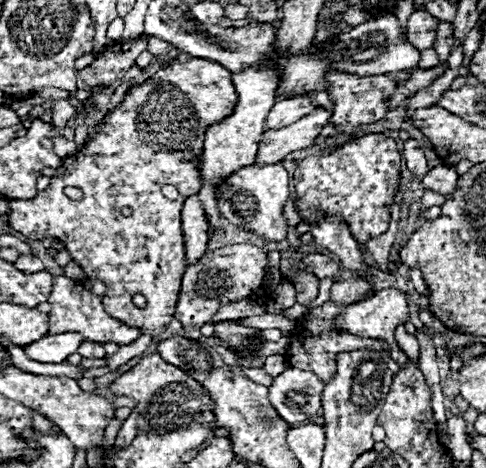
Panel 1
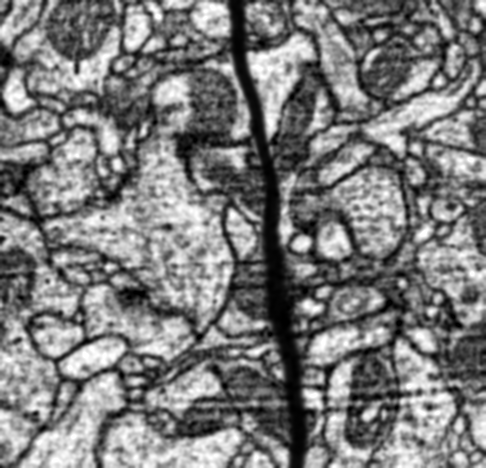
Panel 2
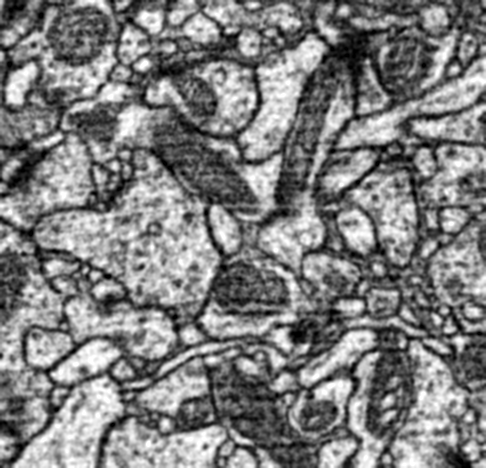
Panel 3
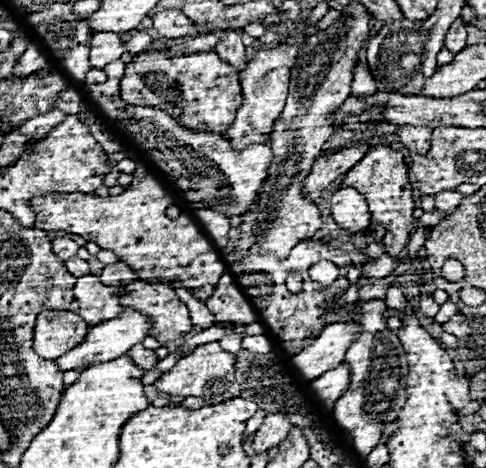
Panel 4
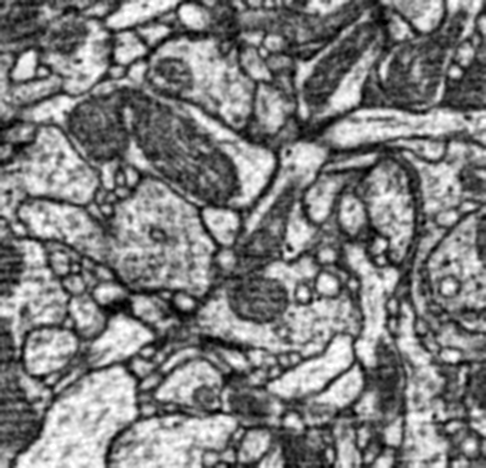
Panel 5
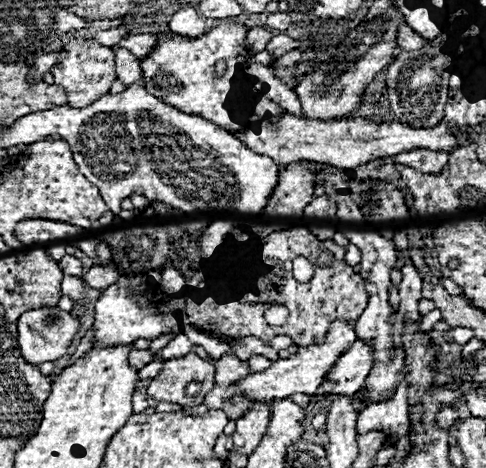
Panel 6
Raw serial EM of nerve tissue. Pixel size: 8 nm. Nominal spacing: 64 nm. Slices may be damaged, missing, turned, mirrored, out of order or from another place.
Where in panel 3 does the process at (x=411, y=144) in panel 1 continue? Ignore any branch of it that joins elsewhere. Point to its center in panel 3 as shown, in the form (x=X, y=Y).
(x=424, y=161)

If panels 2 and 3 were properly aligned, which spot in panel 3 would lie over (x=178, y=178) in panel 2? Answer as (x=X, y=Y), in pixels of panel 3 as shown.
(x=167, y=176)

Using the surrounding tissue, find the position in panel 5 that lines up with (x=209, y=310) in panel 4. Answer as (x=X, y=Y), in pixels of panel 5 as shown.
(x=201, y=323)

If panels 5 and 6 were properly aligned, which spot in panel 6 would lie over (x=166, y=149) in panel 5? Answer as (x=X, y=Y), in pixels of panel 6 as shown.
(x=171, y=166)

